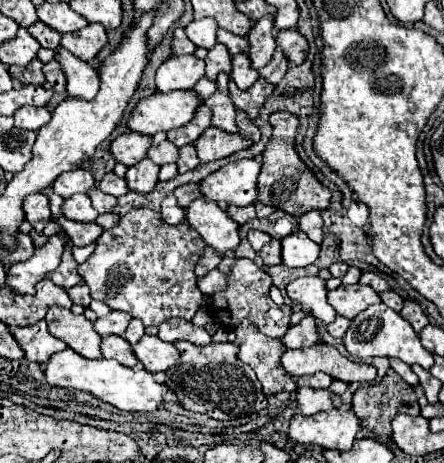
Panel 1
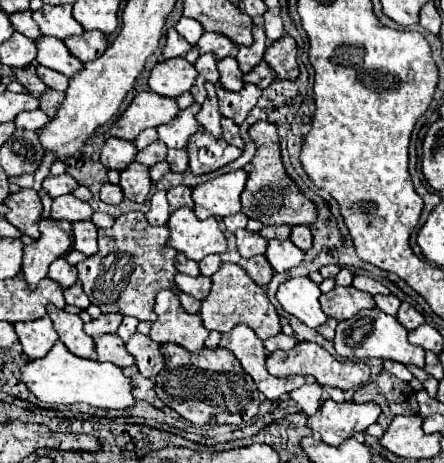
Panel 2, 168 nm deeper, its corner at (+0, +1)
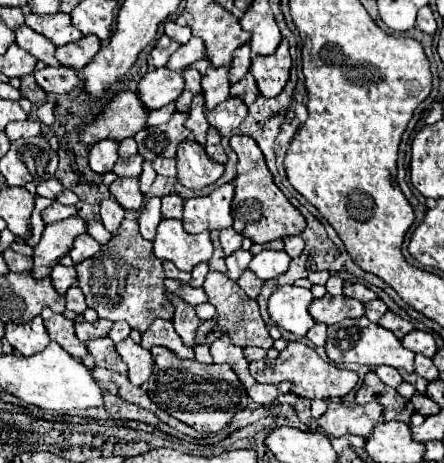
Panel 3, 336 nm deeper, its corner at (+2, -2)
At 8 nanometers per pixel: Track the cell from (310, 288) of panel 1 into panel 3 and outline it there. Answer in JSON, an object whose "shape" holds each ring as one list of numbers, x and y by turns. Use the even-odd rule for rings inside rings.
{"shape":[[281,285,271,293,267,313,277,323,277,327,283,327,285,331,303,337,315,325,313,317,307,311,311,301,313,295,309,289]]}

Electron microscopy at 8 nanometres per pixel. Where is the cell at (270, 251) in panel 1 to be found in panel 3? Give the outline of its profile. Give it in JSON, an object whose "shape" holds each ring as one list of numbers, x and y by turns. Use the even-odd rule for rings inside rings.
{"shape":[[247,269,239,279,237,279,237,285,251,297,251,299,255,299,259,293,261,293,261,287,263,287,263,281,261,279,257,279,257,277,253,277,251,275,251,271]]}

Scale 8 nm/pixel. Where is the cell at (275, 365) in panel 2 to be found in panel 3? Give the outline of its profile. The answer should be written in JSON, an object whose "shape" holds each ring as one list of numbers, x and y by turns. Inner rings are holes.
{"shape":[[287,343,287,347,279,353,277,359,261,359,249,363,251,375,259,383,281,383,281,381,291,381,291,393,305,397,305,399,333,399,333,397,345,397,355,385,357,385,357,373,349,369,341,369,333,363,323,361,315,349,307,347,305,343]]}

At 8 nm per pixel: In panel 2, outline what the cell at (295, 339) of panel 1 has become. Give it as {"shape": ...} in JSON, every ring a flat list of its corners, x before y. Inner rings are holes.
{"shape":[[285,334,273,336,273,338,267,338,267,340,265,340,267,352,275,352,275,350,291,350,291,348,295,348,297,344,299,344,299,340,297,340,295,336,285,336]]}

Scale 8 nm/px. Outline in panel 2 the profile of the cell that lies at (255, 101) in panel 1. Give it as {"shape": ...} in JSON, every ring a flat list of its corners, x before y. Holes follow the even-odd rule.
{"shape":[[215,84,217,96,219,96,219,110,225,118,231,118,235,124,243,124,247,114,253,110,261,96,261,88,255,84,245,84,243,90,231,92,221,88,221,84]]}

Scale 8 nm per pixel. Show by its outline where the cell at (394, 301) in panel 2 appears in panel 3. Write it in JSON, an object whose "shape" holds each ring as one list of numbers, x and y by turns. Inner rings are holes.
{"shape":[[381,299,369,301,369,303,365,305,365,317,367,317,369,321,373,321,373,323,377,323,379,317,381,317,385,311,387,311,387,307,385,307,385,303,383,303]]}

